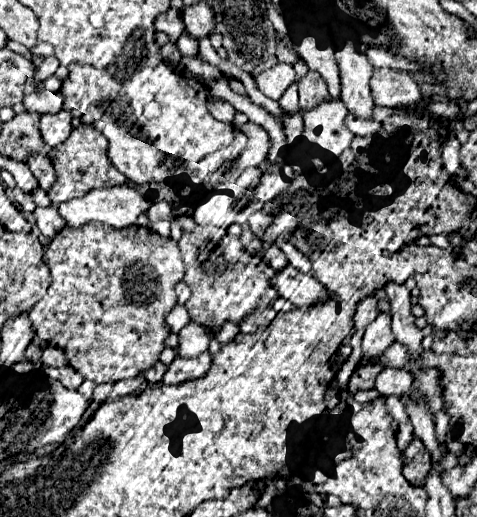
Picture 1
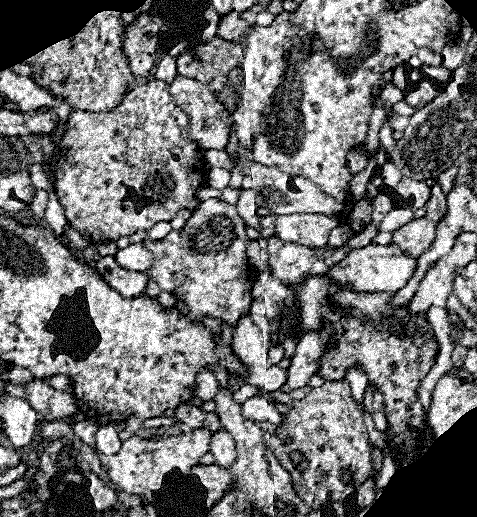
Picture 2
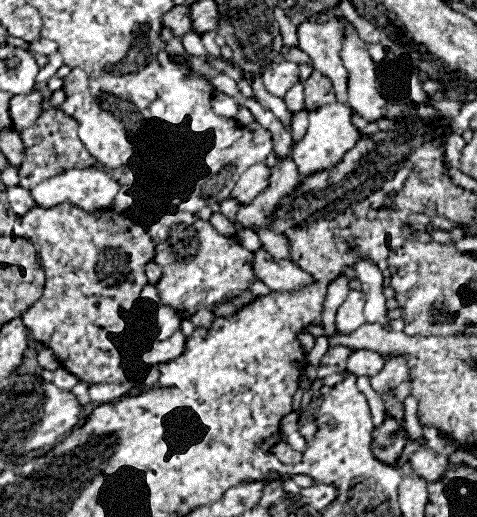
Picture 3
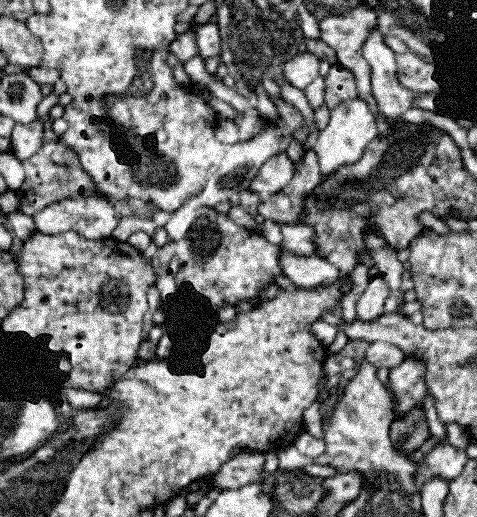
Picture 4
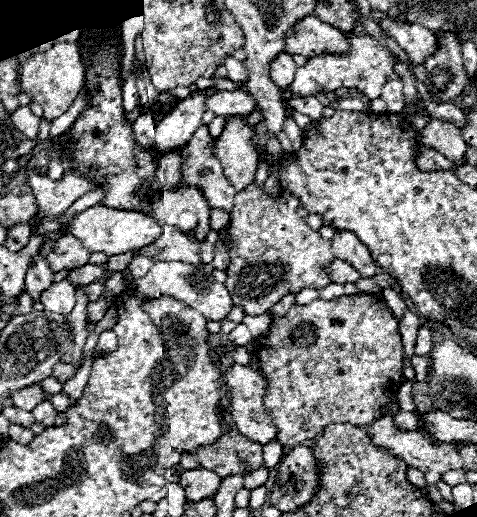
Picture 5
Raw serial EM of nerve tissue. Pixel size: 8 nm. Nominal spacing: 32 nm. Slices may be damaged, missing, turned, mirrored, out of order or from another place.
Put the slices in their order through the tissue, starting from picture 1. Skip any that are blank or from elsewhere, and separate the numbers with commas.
1, 3, 4, 2, 5

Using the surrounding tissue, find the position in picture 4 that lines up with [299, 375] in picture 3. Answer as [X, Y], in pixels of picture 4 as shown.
[320, 367]

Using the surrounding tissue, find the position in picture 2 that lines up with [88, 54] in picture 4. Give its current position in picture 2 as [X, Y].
[341, 2]

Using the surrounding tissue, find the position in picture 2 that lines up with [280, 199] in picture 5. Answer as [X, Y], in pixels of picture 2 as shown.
[204, 319]

